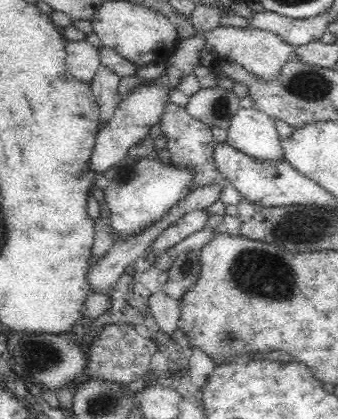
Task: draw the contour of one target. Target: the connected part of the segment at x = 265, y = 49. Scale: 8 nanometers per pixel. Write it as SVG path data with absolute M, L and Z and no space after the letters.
M221 25L211 33L205 33L205 40L215 48L217 55L227 55L233 61L239 62L244 69L254 73L256 79L269 81L277 77L283 63L293 57L293 46L285 43L281 37L270 31L259 28L237 28Z

